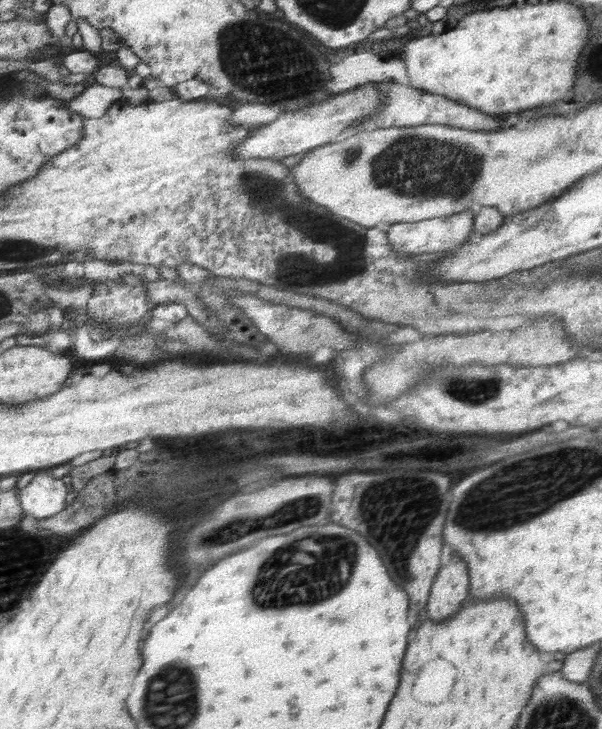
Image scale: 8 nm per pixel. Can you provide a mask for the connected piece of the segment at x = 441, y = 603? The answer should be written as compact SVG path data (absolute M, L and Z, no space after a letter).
M452 554L448 565L439 572L430 595L430 606L426 606L430 620L452 618L468 596L468 564Z

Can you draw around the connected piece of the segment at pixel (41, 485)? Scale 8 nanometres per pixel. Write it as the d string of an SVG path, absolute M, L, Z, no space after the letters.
M48 472L36 474L35 478L21 492L21 501L28 518L50 518L70 505L71 495L68 484Z

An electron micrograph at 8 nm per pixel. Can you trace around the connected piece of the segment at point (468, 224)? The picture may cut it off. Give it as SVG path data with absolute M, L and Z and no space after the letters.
M469 209L458 214L422 220L418 223L397 223L388 228L386 235L390 246L402 254L416 255L424 254L424 252L450 251L462 246L474 232L474 220L476 215Z

